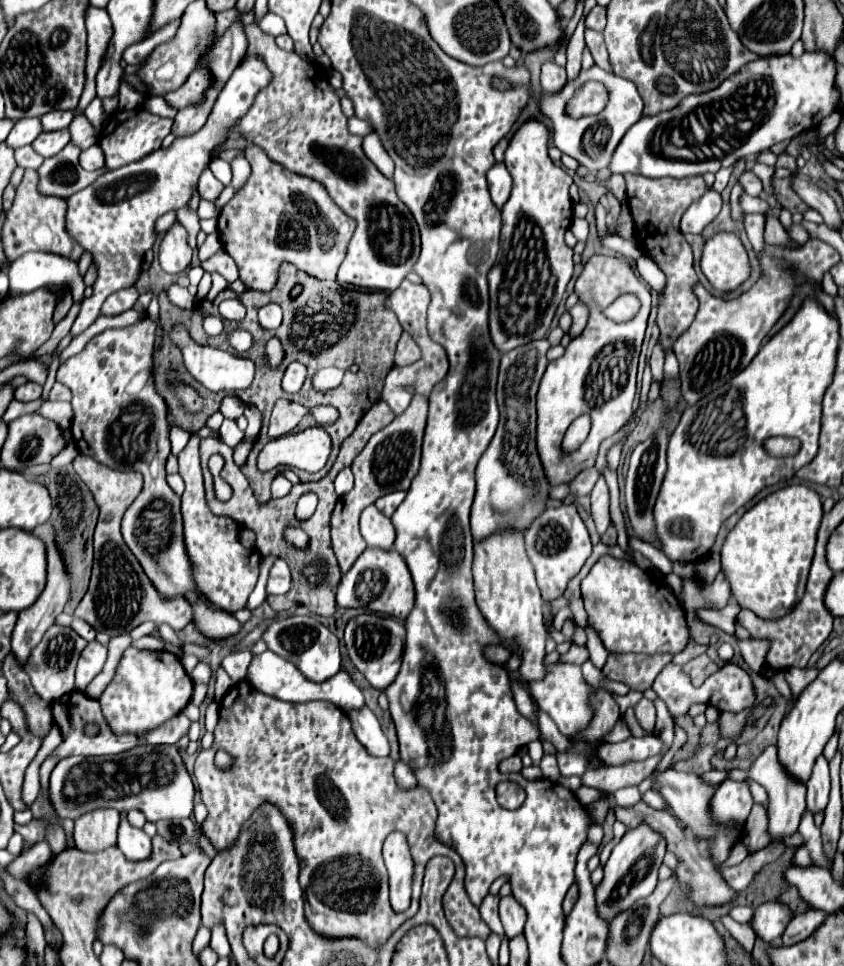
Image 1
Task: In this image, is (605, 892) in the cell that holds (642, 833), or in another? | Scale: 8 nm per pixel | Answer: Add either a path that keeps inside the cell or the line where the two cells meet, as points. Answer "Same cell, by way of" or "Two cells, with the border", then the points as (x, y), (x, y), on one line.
Same cell, by way of (630, 856), (607, 889)

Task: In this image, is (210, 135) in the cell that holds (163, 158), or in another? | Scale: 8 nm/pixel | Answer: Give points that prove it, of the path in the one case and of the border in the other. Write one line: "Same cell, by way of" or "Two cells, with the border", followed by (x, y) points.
Same cell, by way of (186, 147)

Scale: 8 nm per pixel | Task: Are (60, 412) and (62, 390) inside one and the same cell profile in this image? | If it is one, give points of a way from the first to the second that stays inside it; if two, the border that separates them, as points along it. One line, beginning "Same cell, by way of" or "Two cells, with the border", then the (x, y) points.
Two cells, with the border (46, 399), (51, 402), (53, 400), (58, 400), (61, 402), (71, 402)

